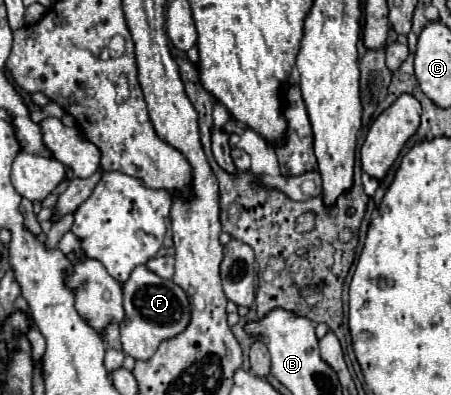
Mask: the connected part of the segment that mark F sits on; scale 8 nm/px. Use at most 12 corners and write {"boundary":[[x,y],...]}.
{"boundary":[[138,266],[124,282],[122,348],[152,358],[190,322],[186,292]]}

